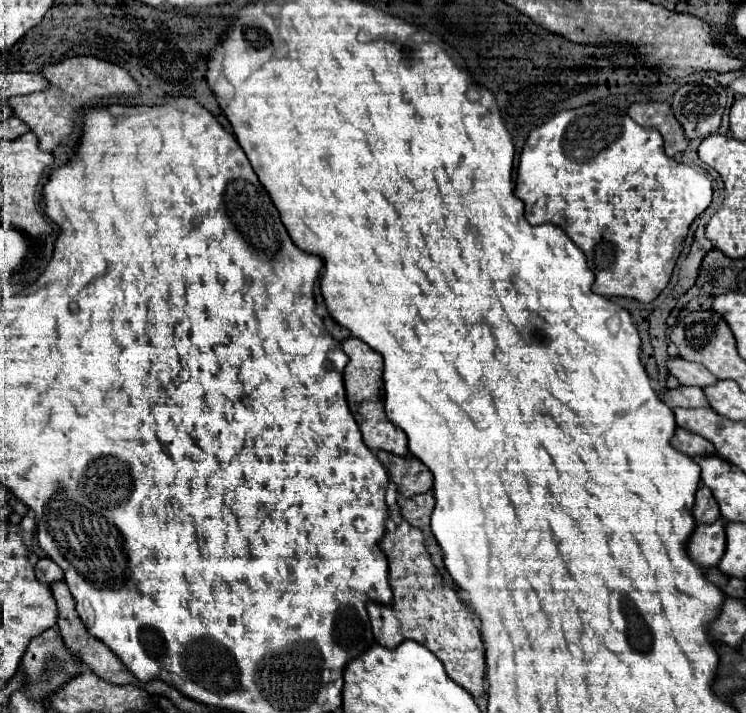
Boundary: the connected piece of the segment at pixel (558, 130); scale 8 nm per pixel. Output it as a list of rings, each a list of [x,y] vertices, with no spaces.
[[[585,105],[585,107],[579,107],[579,109],[559,111],[545,125],[541,125],[535,131],[529,133],[529,137],[523,145],[523,151],[521,151],[521,159],[519,159],[515,195],[525,203],[525,219],[531,225],[539,225],[539,223],[559,225],[571,237],[571,241],[587,255],[587,259],[593,261],[593,263],[589,263],[595,269],[593,293],[599,293],[599,295],[605,295],[605,297],[613,297],[613,295],[615,297],[631,297],[631,299],[637,299],[641,303],[649,303],[667,287],[671,273],[673,273],[673,267],[675,267],[675,259],[679,255],[679,245],[687,237],[687,231],[689,231],[689,225],[693,223],[693,219],[709,207],[711,197],[713,197],[713,189],[711,189],[711,181],[703,173],[695,171],[693,167],[685,165],[685,163],[677,163],[675,159],[665,155],[663,139],[661,139],[659,131],[645,129],[645,127],[637,125],[627,113],[623,113],[617,107]]]

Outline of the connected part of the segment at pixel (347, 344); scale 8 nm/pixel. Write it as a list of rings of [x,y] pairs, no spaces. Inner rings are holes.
[[[347,337],[341,343],[341,349],[349,355],[349,363],[345,367],[345,391],[347,391],[347,403],[349,403],[349,411],[353,413],[361,433],[363,433],[363,441],[369,449],[383,449],[395,455],[409,455],[407,451],[407,437],[405,433],[395,427],[383,409],[383,357],[373,351],[371,347],[367,347],[361,339],[355,337]]]

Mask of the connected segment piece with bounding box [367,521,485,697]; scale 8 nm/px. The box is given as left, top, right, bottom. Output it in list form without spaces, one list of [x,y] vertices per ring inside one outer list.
[[[403,521],[395,531],[385,533],[385,537],[379,541],[379,547],[389,561],[389,585],[393,589],[393,605],[367,605],[377,643],[393,649],[403,641],[415,639],[445,665],[447,675],[455,683],[467,689],[473,697],[483,697],[485,649],[479,625],[469,613],[469,609],[461,603],[457,593],[451,587],[443,585],[441,575],[437,573],[429,553],[425,551],[423,533]]]

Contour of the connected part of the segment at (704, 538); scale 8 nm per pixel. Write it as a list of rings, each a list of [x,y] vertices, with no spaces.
[[[717,519],[711,525],[697,525],[691,541],[687,543],[687,551],[693,561],[697,561],[703,569],[715,567],[723,553],[725,553],[725,523],[723,519]]]

